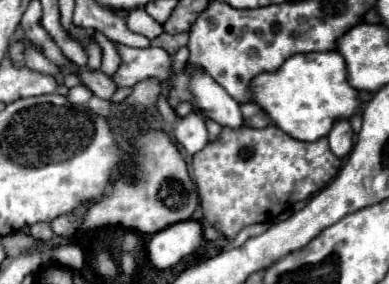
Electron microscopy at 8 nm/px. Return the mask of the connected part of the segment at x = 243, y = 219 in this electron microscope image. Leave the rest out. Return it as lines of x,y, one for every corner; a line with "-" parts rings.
276,126
254,130
224,128
220,138
194,154
194,180
206,220
232,240
244,226
270,222
278,216
278,204
292,206
320,192
338,172
338,160
328,146
328,138
316,142
292,142
292,136

